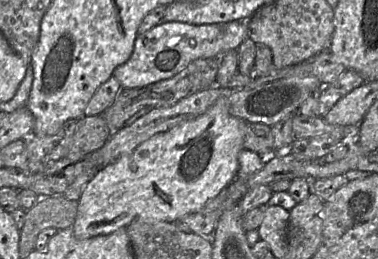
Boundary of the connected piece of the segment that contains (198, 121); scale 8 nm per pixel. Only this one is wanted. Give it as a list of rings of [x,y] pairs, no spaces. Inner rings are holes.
[[[220,99],[200,116],[155,134],[133,151],[101,168],[87,183],[78,200],[77,215],[72,224],[75,237],[84,240],[108,234],[135,220],[174,222],[198,211],[235,179],[242,149],[244,121],[231,115],[227,100]]]

